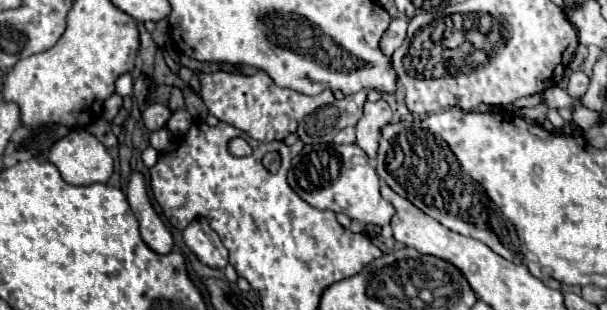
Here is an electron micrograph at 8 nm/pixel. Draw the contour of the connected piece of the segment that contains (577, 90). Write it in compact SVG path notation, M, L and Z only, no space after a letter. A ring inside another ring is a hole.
M575 71L571 73L571 79L569 79L569 87L567 87L567 93L575 99L581 99L583 93L589 89L589 77L583 73L583 71Z

